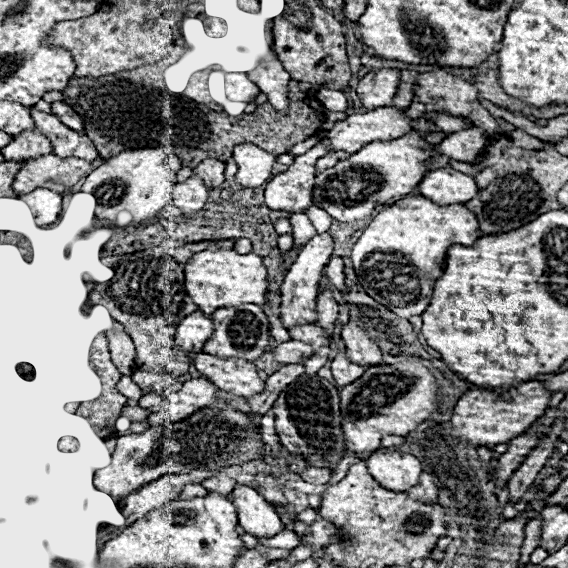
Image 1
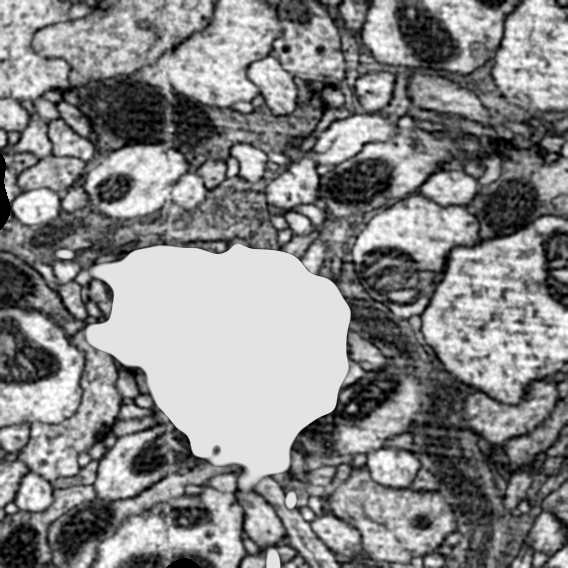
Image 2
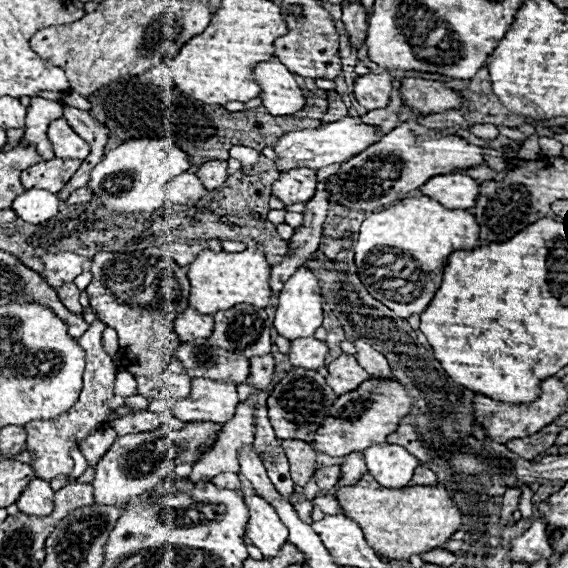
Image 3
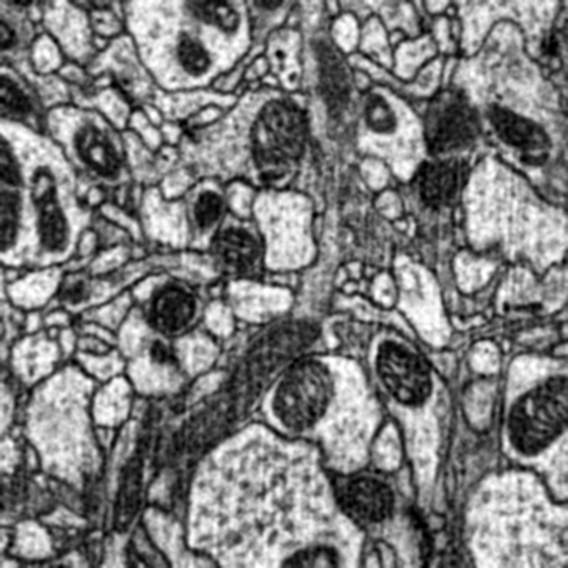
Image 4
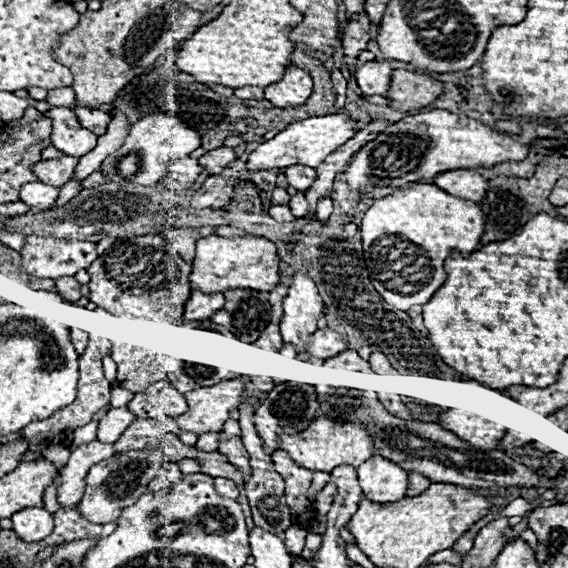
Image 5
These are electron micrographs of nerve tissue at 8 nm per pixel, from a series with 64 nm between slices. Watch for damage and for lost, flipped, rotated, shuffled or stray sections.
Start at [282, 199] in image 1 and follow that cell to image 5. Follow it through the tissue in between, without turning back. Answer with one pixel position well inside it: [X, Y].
[300, 178]

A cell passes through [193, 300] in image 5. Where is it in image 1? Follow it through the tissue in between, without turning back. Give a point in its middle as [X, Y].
[196, 328]

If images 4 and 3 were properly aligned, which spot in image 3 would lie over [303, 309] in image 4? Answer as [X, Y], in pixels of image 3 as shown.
[310, 267]

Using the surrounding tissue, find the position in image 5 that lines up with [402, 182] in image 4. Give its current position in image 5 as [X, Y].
[195, 147]

